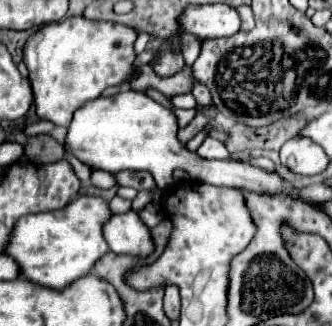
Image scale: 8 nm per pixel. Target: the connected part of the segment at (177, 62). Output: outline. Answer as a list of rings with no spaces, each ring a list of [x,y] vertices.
[[[171,40],[163,42],[161,48],[159,48],[159,54],[161,54],[161,56],[159,56],[159,62],[153,62],[153,64],[151,64],[151,68],[155,70],[155,74],[157,74],[157,76],[163,76],[163,78],[177,74],[177,72],[185,66],[183,56],[181,56],[179,52],[171,52],[169,46],[171,46]]]

